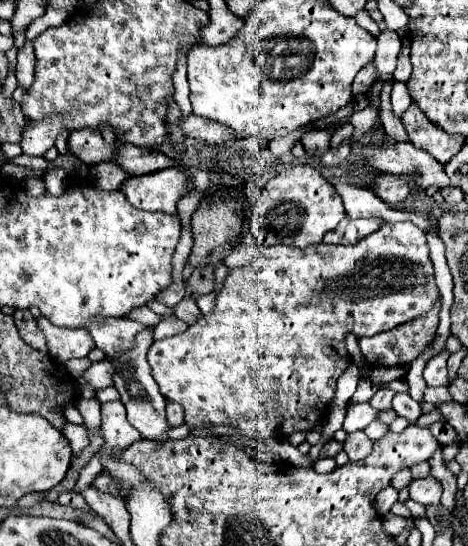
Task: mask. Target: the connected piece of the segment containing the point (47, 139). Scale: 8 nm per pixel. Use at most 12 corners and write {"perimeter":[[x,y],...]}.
{"perimeter":[[61,116],[33,122],[19,142],[23,154],[43,156],[67,126]]}

